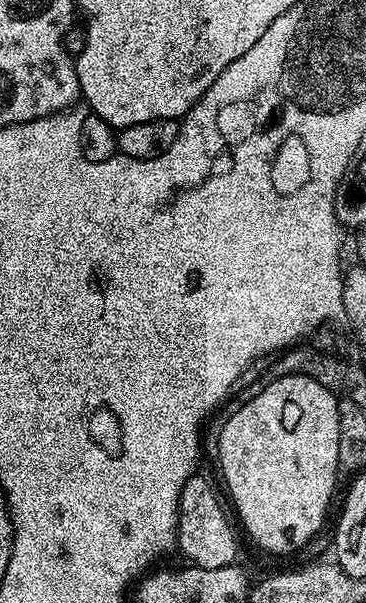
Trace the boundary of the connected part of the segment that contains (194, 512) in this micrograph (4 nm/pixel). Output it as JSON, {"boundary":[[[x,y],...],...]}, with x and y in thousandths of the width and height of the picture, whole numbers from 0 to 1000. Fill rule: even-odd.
{"boundary":[[[555,784],[527,786],[492,818],[492,854],[486,856],[486,876],[481,877],[481,897],[489,917],[503,917],[516,934],[552,942],[617,942],[648,930],[645,925],[645,886],[634,881],[637,861],[612,854],[612,839],[590,828],[590,806],[568,793],[555,793]]]}

